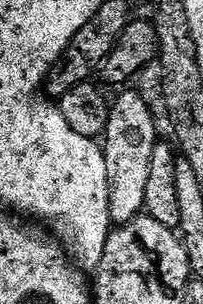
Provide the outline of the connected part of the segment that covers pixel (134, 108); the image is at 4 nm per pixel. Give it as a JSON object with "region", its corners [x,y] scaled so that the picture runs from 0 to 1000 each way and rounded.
{"region":[[[616,303],[581,329],[552,332],[507,451],[507,497],[537,589],[537,717],[562,740],[621,737],[709,701],[744,507],[764,507],[778,467],[773,395],[729,336],[685,306]]]}

